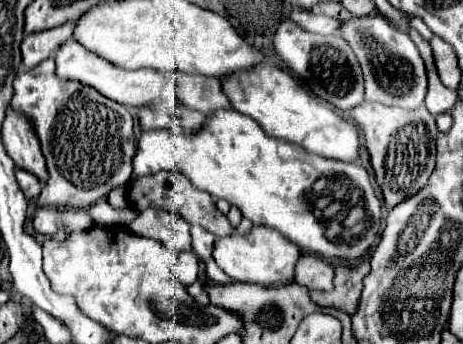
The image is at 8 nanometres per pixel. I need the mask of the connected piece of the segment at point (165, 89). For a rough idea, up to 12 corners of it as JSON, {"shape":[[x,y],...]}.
{"shape":[[75,39],[57,49],[57,75],[89,83],[125,107],[175,97],[177,79],[121,69]]}

